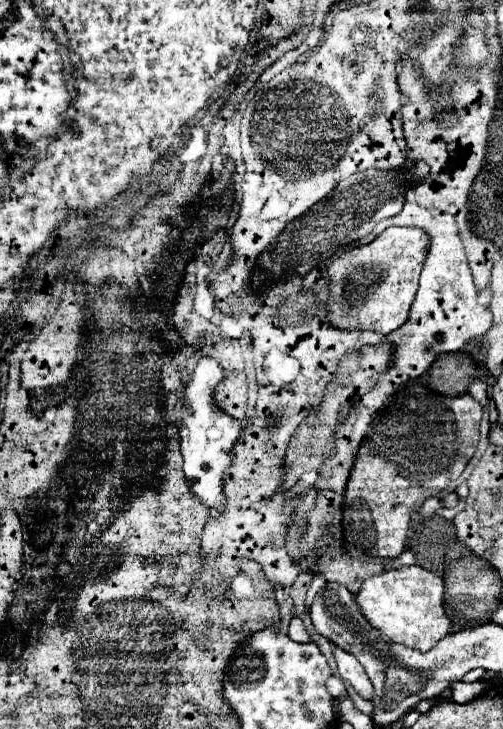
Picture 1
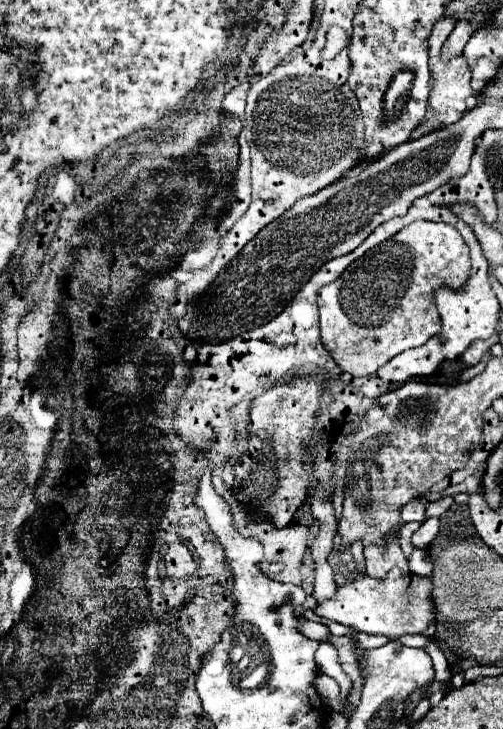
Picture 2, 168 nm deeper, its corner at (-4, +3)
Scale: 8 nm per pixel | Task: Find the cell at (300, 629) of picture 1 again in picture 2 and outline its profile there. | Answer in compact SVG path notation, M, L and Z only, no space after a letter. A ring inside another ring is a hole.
M319 643L319 649L315 651L315 661L319 665L319 671L327 673L329 677L333 677L339 687L341 687L341 699L347 701L349 689L351 689L351 679L343 673L339 661L337 661L337 651L331 643Z

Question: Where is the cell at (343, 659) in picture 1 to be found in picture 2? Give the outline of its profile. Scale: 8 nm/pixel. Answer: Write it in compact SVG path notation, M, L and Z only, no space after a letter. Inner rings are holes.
M299 617L297 629L301 629L301 633L305 633L305 637L315 639L315 641L327 641L329 639L329 629L325 625L315 623L315 621L307 621L303 617Z

